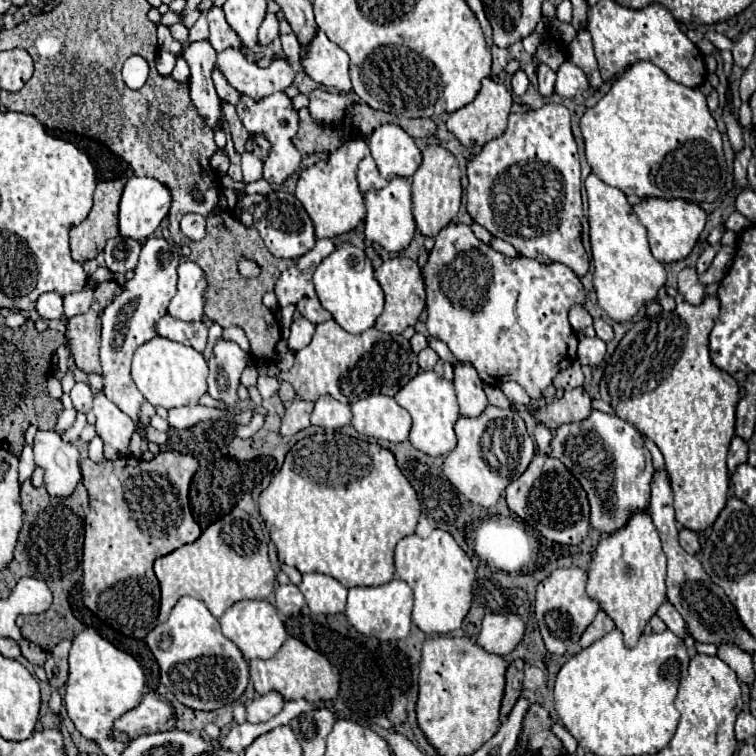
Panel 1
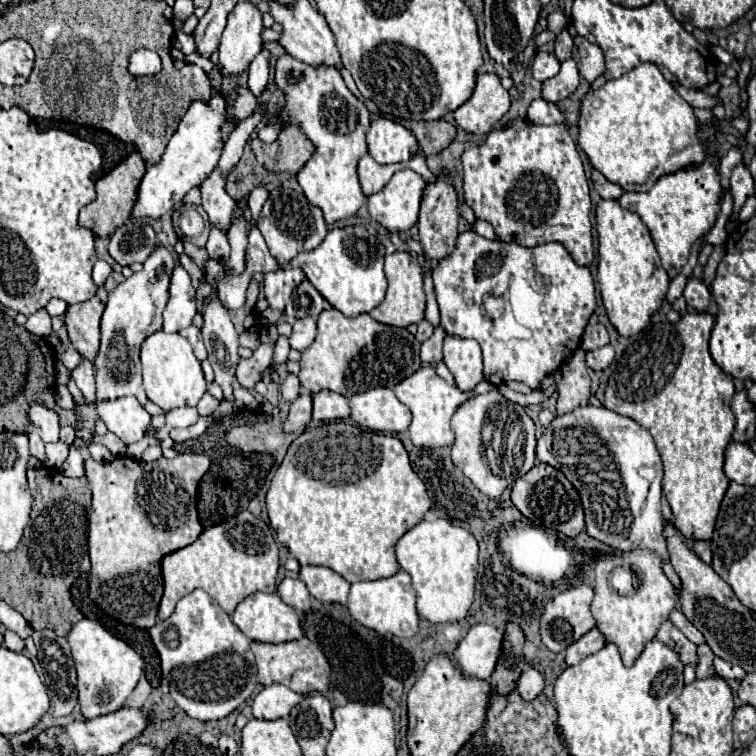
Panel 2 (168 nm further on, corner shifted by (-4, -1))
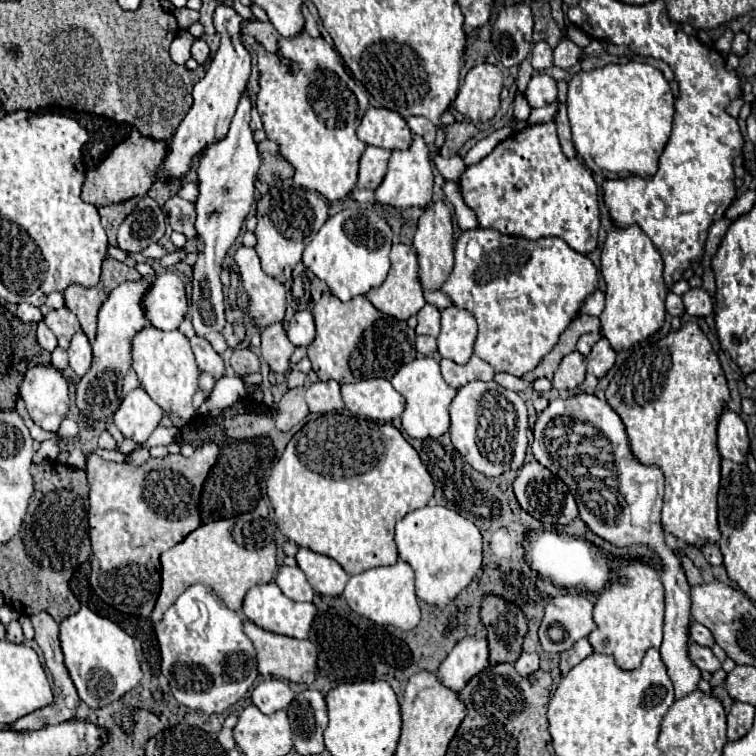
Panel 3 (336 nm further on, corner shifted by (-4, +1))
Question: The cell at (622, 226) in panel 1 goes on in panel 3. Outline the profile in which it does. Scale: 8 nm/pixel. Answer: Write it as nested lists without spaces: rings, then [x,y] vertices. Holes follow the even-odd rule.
[[[616,223],[610,225],[608,237],[602,249],[602,267],[600,273],[606,281],[606,307],[600,315],[602,333],[610,341],[610,345],[620,351],[628,349],[638,341],[654,335],[664,323],[664,299],[666,285],[662,279],[664,263],[660,253],[656,251],[650,237],[638,227],[620,227]]]

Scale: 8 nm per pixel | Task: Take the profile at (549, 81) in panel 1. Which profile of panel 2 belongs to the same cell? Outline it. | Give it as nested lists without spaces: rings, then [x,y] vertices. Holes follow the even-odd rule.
[[[538,51],[536,53],[536,57],[532,61],[534,79],[544,81],[544,79],[554,77],[558,71],[560,71],[560,61],[552,53],[546,53],[546,51]]]

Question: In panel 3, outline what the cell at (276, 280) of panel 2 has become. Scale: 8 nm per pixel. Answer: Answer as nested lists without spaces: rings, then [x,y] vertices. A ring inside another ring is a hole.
[[[240,247],[236,251],[236,265],[240,269],[240,279],[250,297],[248,313],[252,323],[266,327],[284,319],[286,309],[286,285],[282,281],[272,281],[260,269],[260,257],[250,247]]]

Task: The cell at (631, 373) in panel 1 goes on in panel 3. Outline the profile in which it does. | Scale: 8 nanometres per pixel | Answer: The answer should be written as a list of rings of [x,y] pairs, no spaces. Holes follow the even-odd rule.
[[[696,321],[684,323],[680,329],[672,329],[658,341],[642,341],[632,347],[632,353],[620,365],[606,389],[608,405],[622,417],[630,447],[634,457],[640,463],[654,463],[662,469],[666,477],[666,493],[662,507],[662,527],[666,533],[672,533],[676,539],[682,539],[690,545],[702,547],[706,543],[716,543],[720,539],[718,531],[718,507],[716,497],[720,489],[720,463],[722,457],[716,445],[716,429],[720,413],[730,401],[728,381],[720,367],[718,355],[712,349],[712,343],[700,329]]]

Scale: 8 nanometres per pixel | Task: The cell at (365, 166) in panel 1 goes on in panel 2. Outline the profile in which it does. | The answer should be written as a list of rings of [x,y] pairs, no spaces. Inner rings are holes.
[[[364,155],[360,161],[358,161],[358,177],[360,177],[360,185],[362,185],[362,191],[366,197],[374,195],[376,191],[380,191],[388,179],[404,169],[406,165],[404,163],[392,163],[392,165],[382,165],[382,163],[376,163],[370,155]]]

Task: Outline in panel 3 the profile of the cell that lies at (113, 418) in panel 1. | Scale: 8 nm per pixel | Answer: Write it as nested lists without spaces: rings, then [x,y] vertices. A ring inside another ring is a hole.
[[[134,389],[122,399],[120,407],[112,415],[112,421],[126,439],[144,443],[162,417],[164,411],[148,397],[148,393],[144,389]]]

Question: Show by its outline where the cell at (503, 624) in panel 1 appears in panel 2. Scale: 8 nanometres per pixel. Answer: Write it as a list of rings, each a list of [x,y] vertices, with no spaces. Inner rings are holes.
[[[480,623],[470,627],[466,637],[458,643],[452,659],[456,661],[460,673],[464,677],[488,679],[496,667],[496,659],[500,655],[500,639],[502,631]]]

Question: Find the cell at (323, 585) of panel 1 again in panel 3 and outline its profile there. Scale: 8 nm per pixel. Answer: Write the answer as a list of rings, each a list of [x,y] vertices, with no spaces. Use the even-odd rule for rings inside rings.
[[[300,547],[296,553],[296,561],[316,593],[332,597],[342,595],[350,575],[334,559]]]

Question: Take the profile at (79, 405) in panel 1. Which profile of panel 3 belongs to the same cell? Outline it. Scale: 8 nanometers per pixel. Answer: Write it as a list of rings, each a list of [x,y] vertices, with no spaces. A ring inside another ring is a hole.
[[[78,331],[72,337],[72,345],[68,349],[68,355],[70,355],[70,367],[74,369],[76,377],[78,379],[84,377],[90,369],[90,363],[92,363],[92,347],[82,331]]]

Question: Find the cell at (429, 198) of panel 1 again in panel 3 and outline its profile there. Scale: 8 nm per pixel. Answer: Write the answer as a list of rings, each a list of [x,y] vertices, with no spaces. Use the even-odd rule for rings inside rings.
[[[436,201],[428,205],[418,219],[418,229],[414,235],[414,247],[418,251],[418,263],[420,263],[420,283],[422,289],[440,289],[440,285],[450,277],[452,265],[454,265],[454,231],[452,231],[452,211],[444,201]]]

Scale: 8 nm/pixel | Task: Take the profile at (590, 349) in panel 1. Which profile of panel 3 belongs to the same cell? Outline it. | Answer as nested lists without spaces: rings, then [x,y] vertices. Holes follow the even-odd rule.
[[[600,339],[600,341],[592,347],[592,351],[590,351],[590,355],[588,355],[588,367],[590,367],[590,371],[592,371],[598,379],[604,377],[608,369],[612,369],[614,361],[616,361],[616,353],[614,353],[612,345],[610,345],[606,339]]]

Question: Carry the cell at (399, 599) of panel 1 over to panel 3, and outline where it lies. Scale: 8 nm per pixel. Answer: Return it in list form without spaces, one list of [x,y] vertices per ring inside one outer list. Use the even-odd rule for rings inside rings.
[[[402,559],[390,567],[376,567],[360,575],[352,575],[344,589],[344,597],[354,613],[374,621],[376,625],[394,625],[402,631],[410,631],[420,623],[420,605],[414,593],[414,573],[412,567]]]

